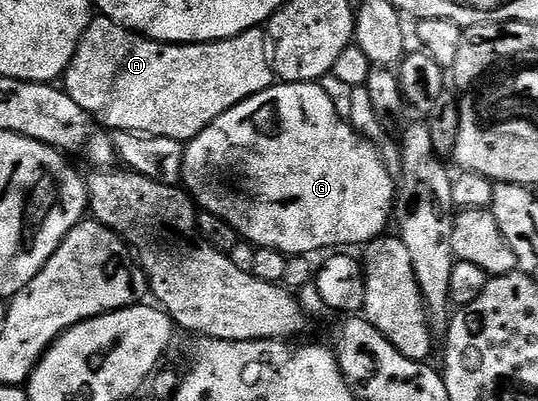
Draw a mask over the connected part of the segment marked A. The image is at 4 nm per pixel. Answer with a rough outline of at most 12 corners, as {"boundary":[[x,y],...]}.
{"boundary":[[89,24],[63,90],[188,141],[274,86],[264,30],[156,43]]}

